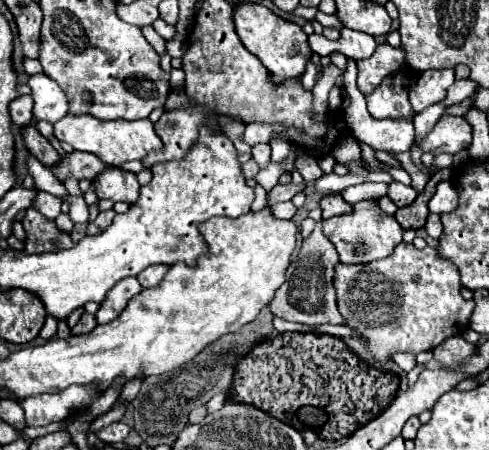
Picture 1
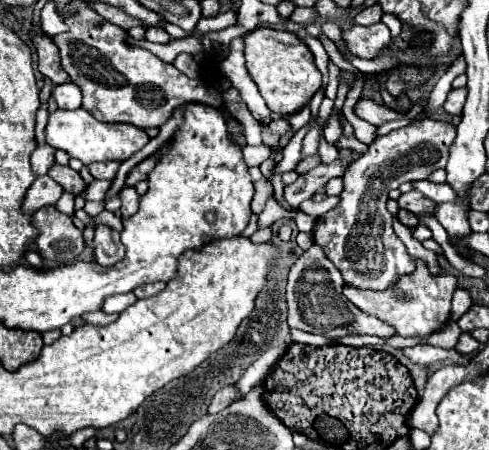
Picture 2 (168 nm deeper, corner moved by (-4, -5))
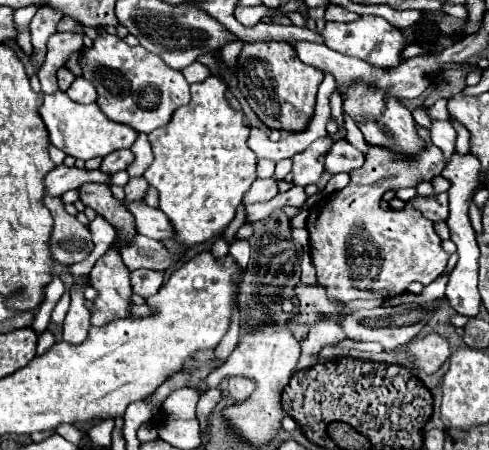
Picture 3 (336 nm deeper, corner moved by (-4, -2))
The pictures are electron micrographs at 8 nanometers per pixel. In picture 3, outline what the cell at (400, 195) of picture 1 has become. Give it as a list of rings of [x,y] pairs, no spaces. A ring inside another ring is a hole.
[[[434,194],[434,196],[414,196],[406,204],[416,208],[424,218],[432,222],[444,220],[448,216],[448,196],[446,194]]]

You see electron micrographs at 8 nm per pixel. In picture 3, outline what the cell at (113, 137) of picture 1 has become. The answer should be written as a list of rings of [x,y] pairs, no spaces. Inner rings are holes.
[[[60,90],[56,94],[50,94],[50,96],[46,94],[38,112],[46,124],[46,130],[50,134],[50,142],[56,148],[60,148],[62,152],[66,152],[68,156],[82,158],[82,160],[104,158],[114,150],[130,148],[138,136],[136,130],[130,128],[128,124],[118,124],[118,122],[108,120],[96,104],[76,104]]]

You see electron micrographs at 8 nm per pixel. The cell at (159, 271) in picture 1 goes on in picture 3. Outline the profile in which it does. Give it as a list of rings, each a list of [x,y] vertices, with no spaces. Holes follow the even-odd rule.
[[[134,270],[132,272],[132,288],[134,294],[140,294],[144,298],[154,296],[164,282],[164,272],[156,270]]]

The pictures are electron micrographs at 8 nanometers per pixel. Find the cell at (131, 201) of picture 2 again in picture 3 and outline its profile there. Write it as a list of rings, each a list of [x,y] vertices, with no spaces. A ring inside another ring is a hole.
[[[124,200],[124,206],[134,216],[134,224],[138,234],[144,234],[154,240],[164,240],[164,236],[172,234],[172,224],[168,224],[168,216],[158,208],[150,208],[144,200]]]

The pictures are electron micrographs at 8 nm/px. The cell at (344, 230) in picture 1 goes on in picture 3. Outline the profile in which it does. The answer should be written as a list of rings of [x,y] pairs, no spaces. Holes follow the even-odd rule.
[[[416,124],[418,136],[424,142],[424,148],[418,150],[414,156],[402,156],[392,160],[392,152],[388,148],[376,148],[368,146],[366,162],[362,168],[350,172],[350,184],[326,198],[322,198],[318,204],[310,208],[310,216],[306,222],[308,234],[310,234],[310,254],[312,254],[312,264],[316,266],[318,272],[318,282],[328,288],[330,298],[338,298],[342,302],[350,302],[358,298],[358,290],[370,288],[370,290],[382,290],[384,296],[390,294],[402,294],[406,292],[408,284],[418,280],[424,286],[436,280],[446,262],[448,254],[440,248],[440,238],[436,236],[432,222],[420,216],[410,206],[404,206],[404,210],[394,212],[394,210],[382,210],[380,200],[382,194],[396,188],[396,186],[416,186],[420,184],[420,172],[436,172],[440,174],[444,170],[444,152],[432,144],[430,140],[430,130]]]

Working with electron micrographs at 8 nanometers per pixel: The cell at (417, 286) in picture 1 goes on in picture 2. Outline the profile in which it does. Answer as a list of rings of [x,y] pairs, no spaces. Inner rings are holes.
[[[414,259],[416,271],[412,275],[404,275],[398,279],[398,283],[386,291],[364,291],[354,287],[344,287],[344,295],[364,313],[374,315],[378,319],[384,319],[386,323],[392,323],[398,329],[398,335],[402,337],[426,337],[434,331],[438,331],[446,321],[450,321],[450,301],[456,289],[456,277],[452,275],[438,275],[432,277],[428,273],[428,267]]]

